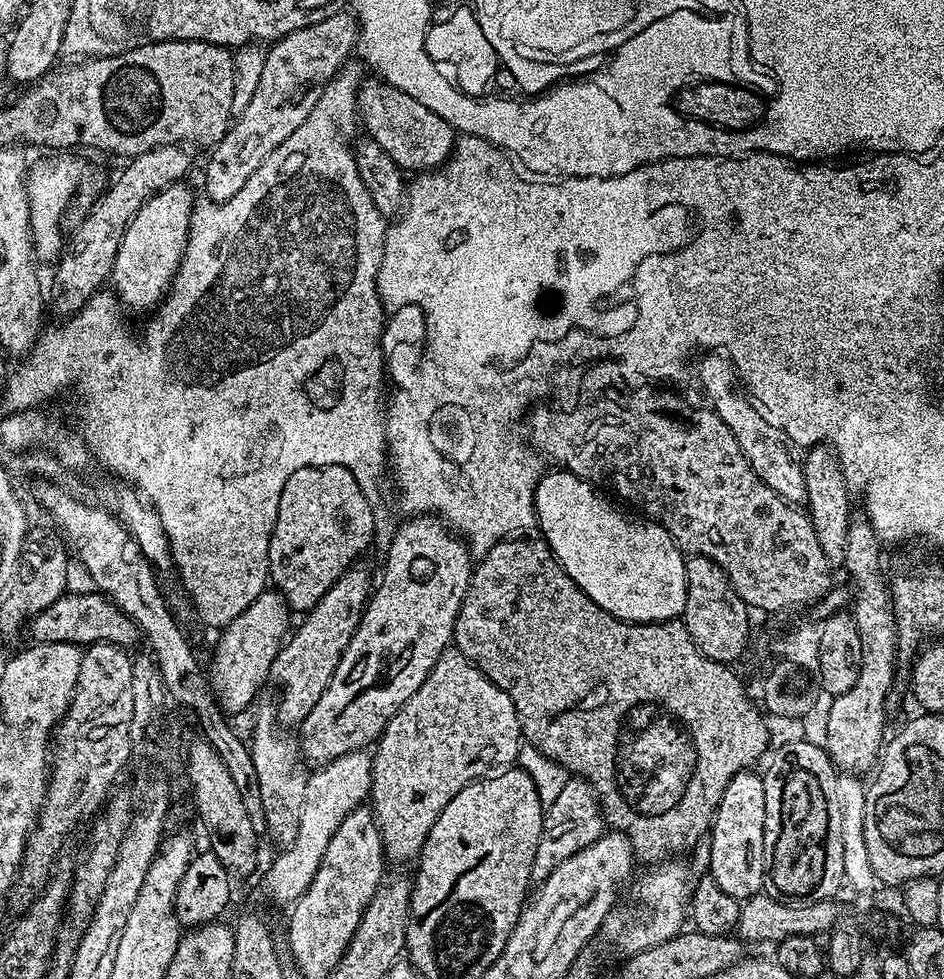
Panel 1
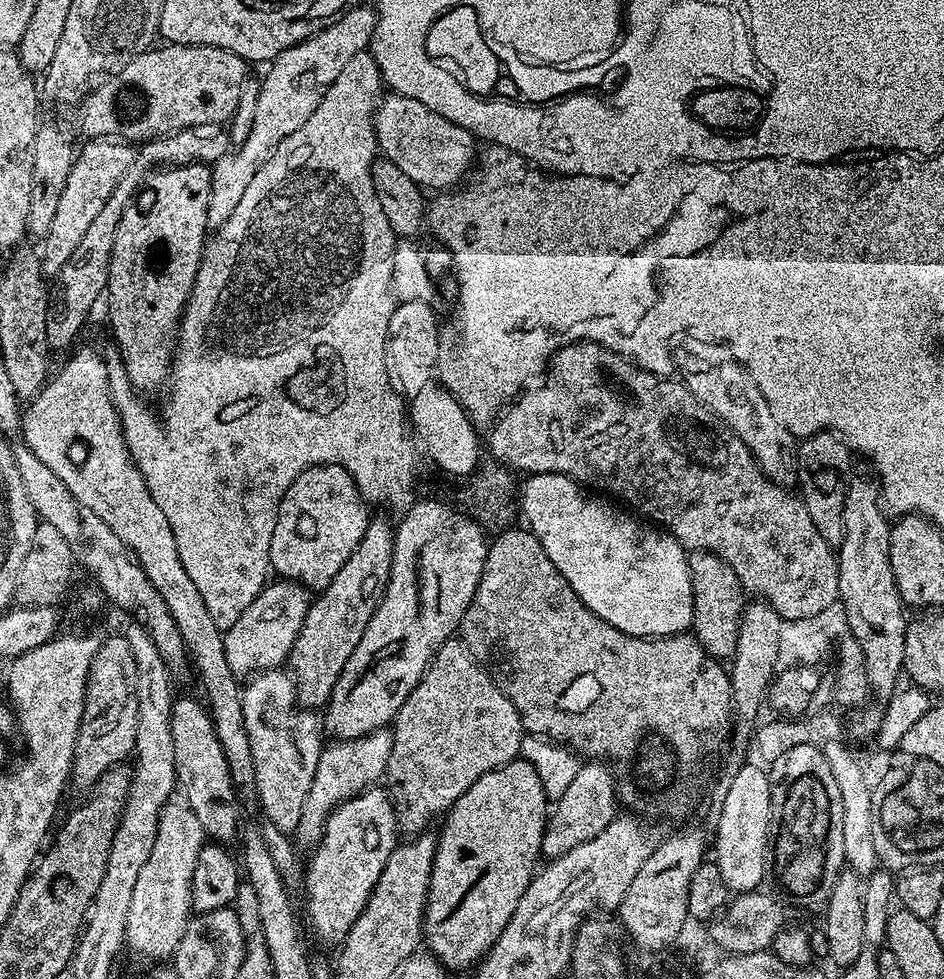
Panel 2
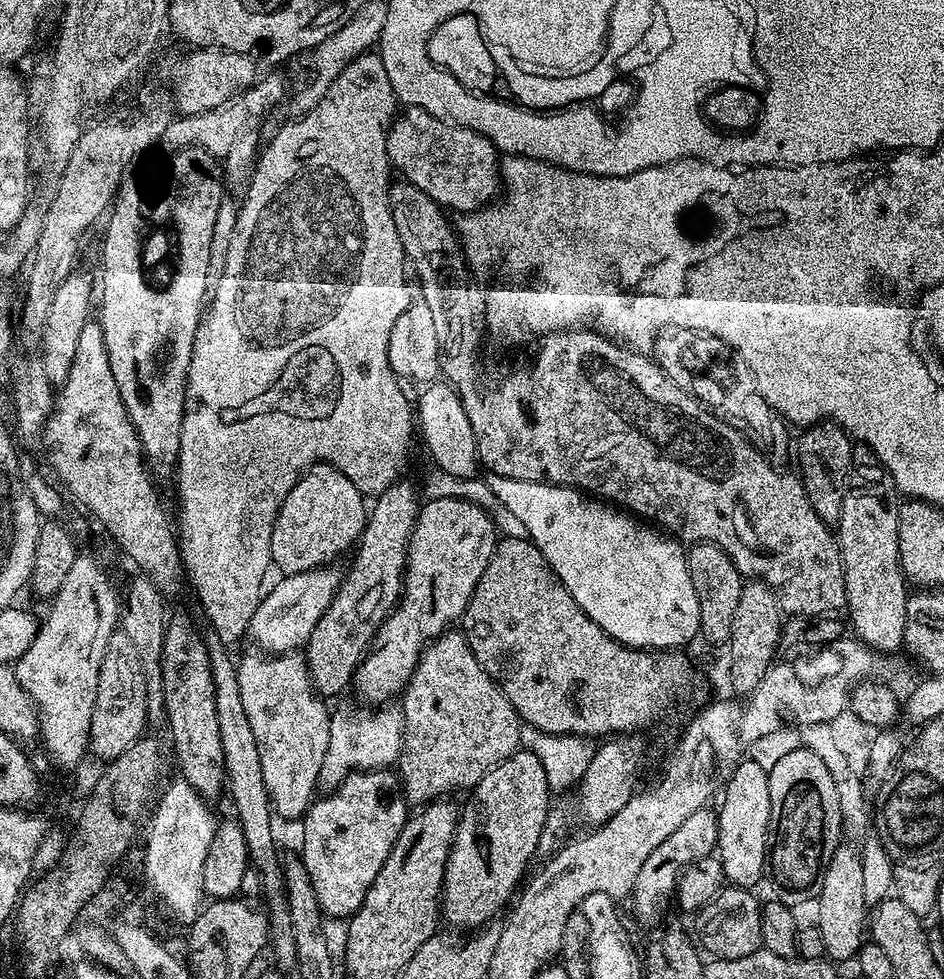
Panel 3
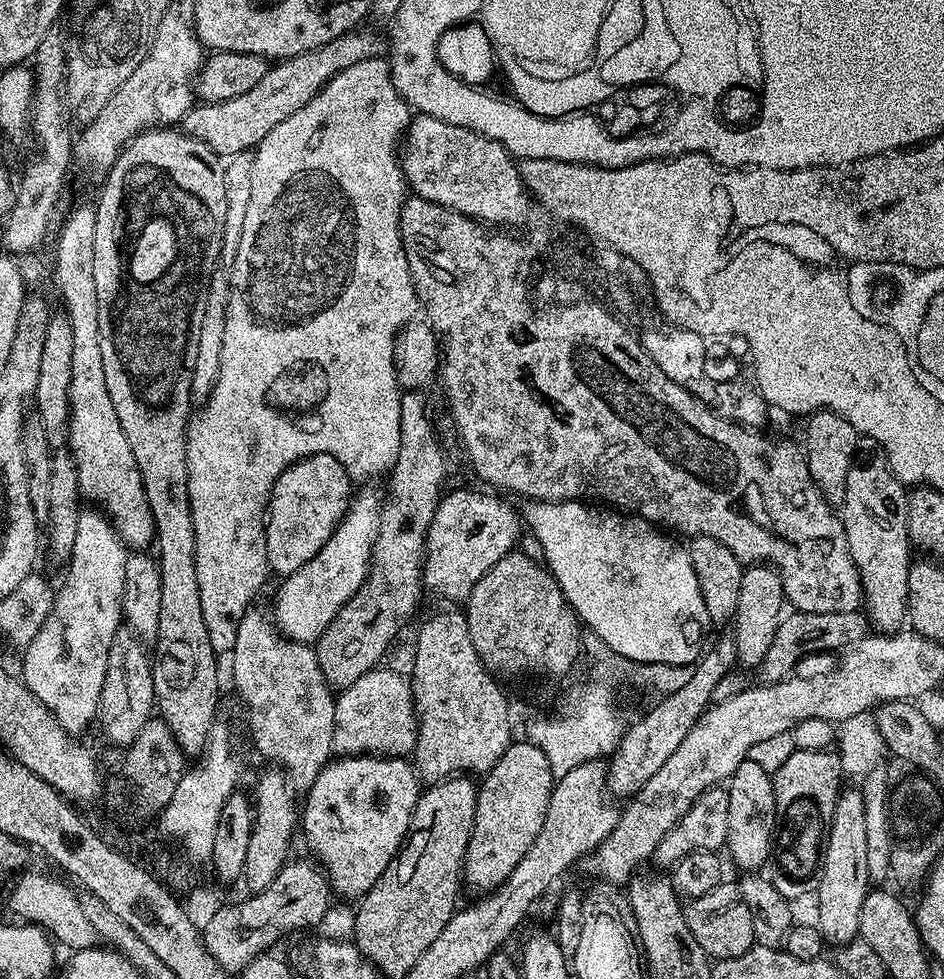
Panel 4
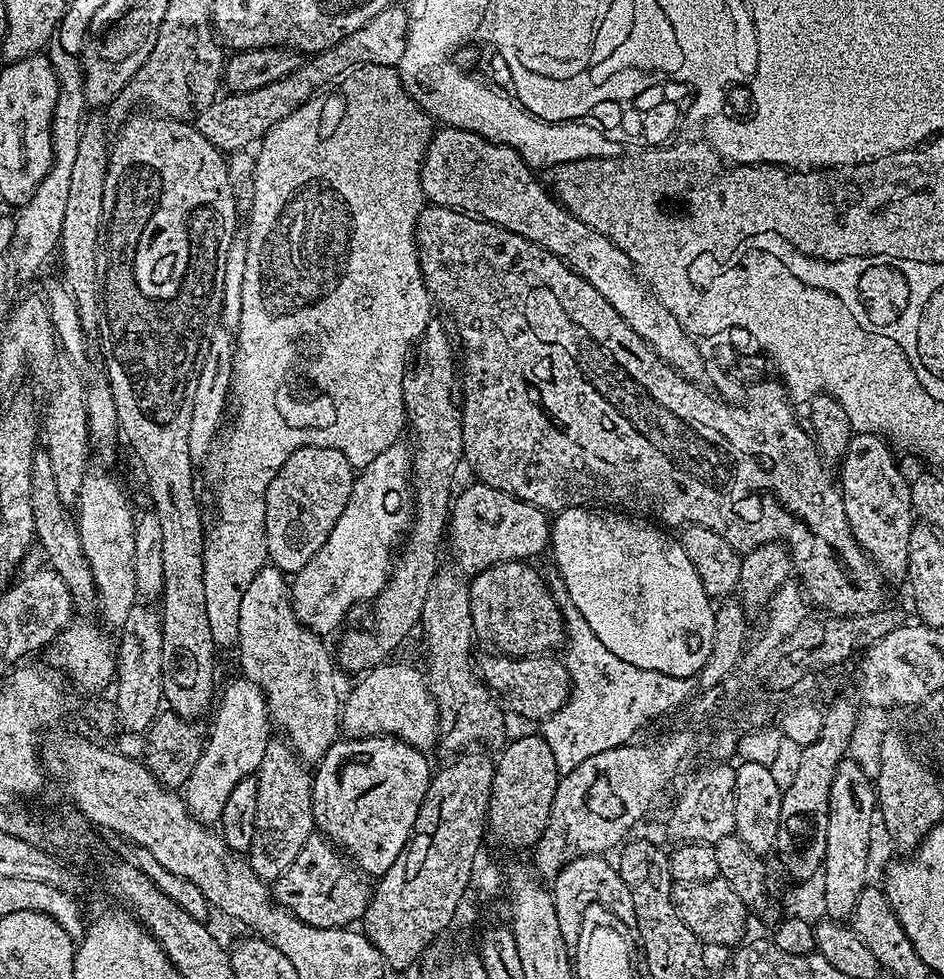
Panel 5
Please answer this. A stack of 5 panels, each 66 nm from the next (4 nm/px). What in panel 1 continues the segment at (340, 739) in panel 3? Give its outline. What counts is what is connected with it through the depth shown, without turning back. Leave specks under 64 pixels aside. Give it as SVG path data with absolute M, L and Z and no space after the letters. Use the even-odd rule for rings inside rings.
M367 751L342 754L342 758L319 765L306 782L298 835L294 837L292 845L283 849L280 857L269 866L260 884L261 894L270 896L276 904L288 906L295 903L309 888L310 882L314 882L314 874L318 874L318 866L322 866L322 858L326 854L326 846L330 846L330 838L334 838L334 830L338 830L344 819L355 808L361 807L371 794L372 757Z

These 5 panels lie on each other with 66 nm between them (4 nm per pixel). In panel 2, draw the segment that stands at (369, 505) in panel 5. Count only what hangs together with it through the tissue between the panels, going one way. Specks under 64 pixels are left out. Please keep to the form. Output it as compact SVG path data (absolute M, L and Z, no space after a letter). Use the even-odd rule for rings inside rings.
M283 578L265 583L263 590L242 610L242 618L224 632L226 662L238 678L251 678L261 672L279 669L292 652L294 642L304 625L310 603L309 589Z

